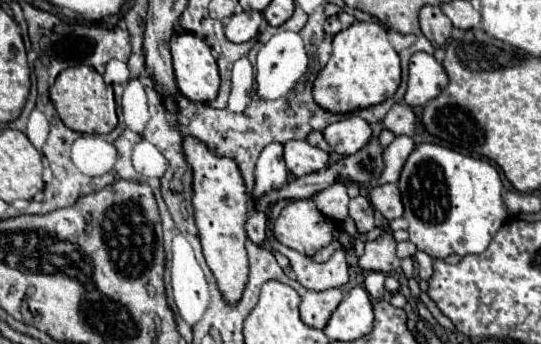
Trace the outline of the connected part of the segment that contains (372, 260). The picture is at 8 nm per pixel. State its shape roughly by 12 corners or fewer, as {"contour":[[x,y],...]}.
{"contour":[[379,212],[375,224],[383,234],[365,242],[359,258],[363,270],[389,274],[401,268],[397,242]]}

